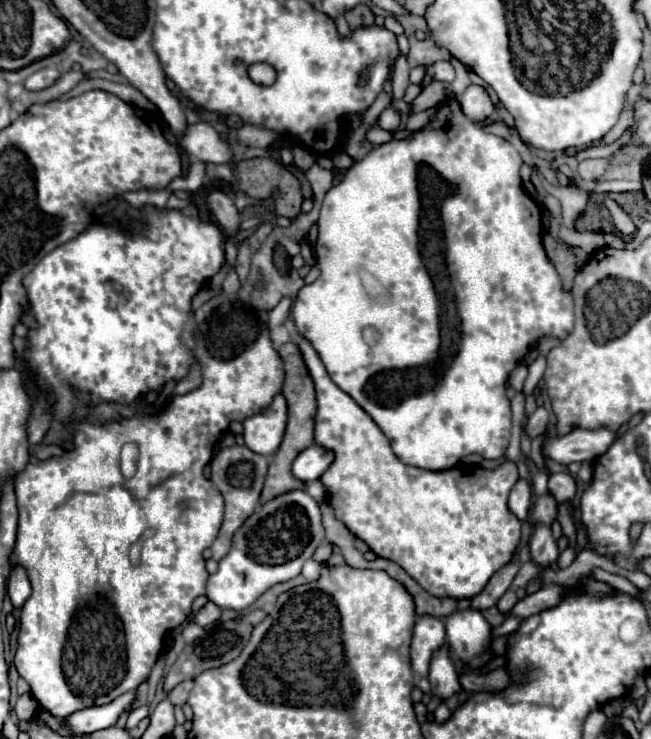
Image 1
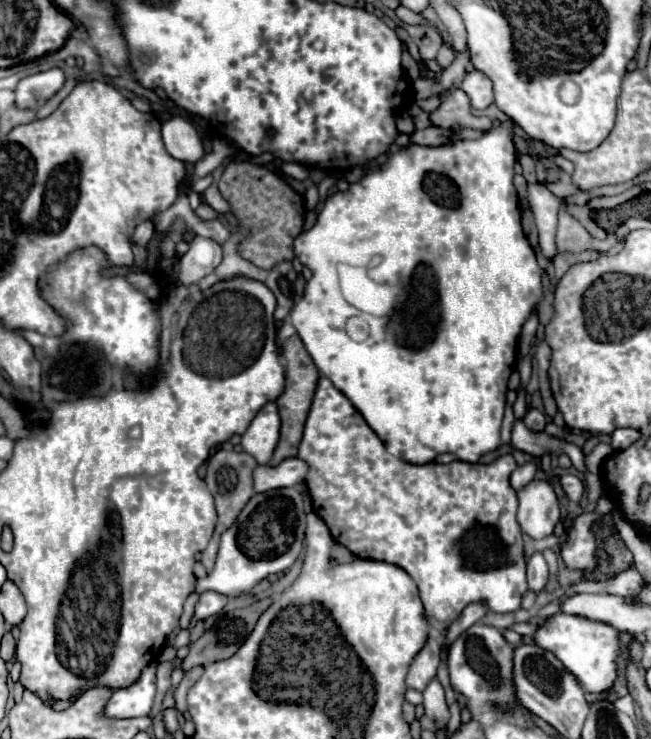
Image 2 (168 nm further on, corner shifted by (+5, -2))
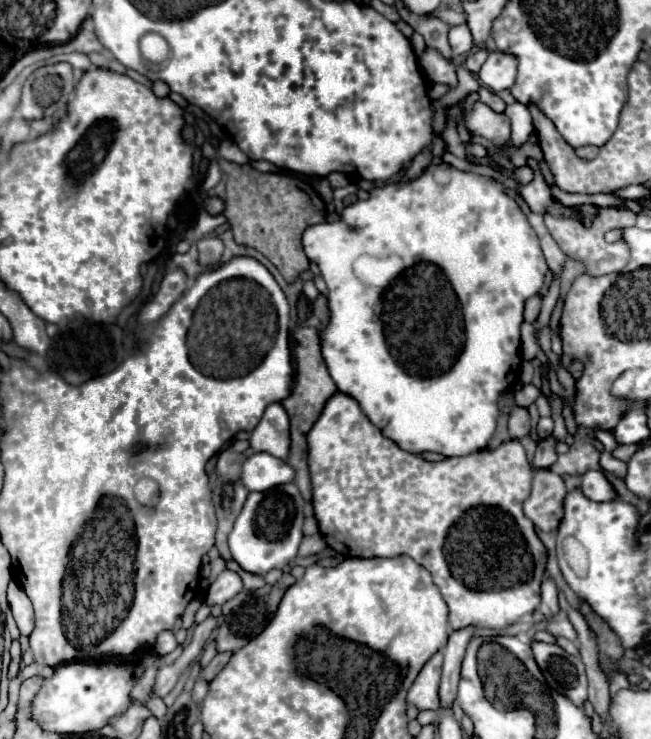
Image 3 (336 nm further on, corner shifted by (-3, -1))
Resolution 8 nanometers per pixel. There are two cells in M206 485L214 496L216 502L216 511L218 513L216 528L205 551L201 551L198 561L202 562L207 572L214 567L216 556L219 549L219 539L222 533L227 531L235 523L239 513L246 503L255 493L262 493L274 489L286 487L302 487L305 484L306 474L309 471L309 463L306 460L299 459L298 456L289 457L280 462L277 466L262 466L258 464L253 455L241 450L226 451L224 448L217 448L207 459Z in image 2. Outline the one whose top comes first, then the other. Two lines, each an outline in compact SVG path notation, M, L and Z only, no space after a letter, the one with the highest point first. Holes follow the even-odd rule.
M217 448L212 452L206 463L206 485L211 495L214 496L218 521L216 523L213 537L211 537L210 542L208 542L206 550L201 551L198 561L202 562L204 568L207 569L207 572L210 572L215 564L219 549L219 539L221 539L222 533L227 531L229 527L235 523L243 507L246 503L249 503L250 499L255 495L253 474L256 467L258 467L258 462L254 459L253 455L250 455L250 453L247 453L246 451L226 451L224 448Z
M298 456L286 458L277 466L258 464L253 474L255 493L286 487L302 487L308 471L309 463Z

